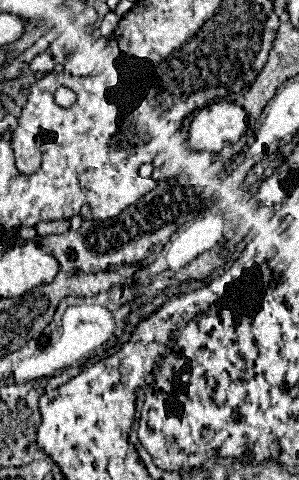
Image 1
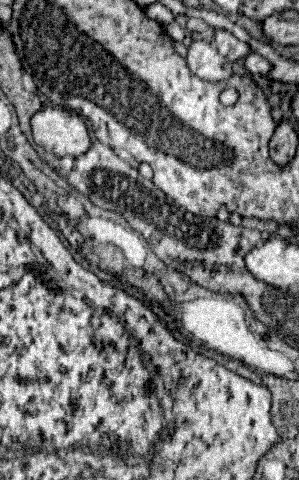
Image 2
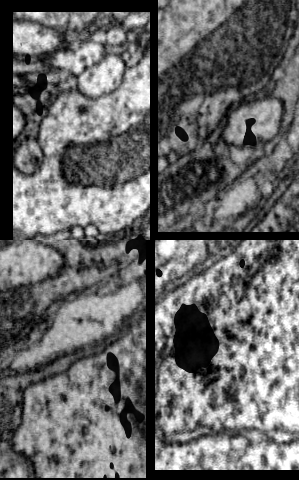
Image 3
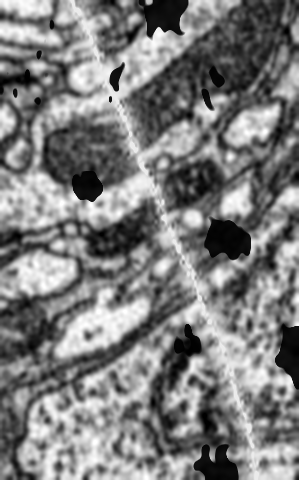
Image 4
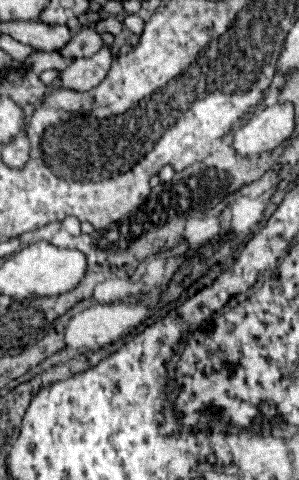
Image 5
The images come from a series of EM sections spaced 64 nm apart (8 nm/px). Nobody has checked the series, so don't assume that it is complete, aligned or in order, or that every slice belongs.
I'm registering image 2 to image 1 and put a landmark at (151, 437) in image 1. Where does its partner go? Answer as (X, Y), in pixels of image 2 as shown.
(159, 431)

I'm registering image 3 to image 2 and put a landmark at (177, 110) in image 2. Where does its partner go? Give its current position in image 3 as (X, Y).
(134, 121)

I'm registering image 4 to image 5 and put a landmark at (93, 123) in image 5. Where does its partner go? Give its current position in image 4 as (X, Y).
(95, 128)

